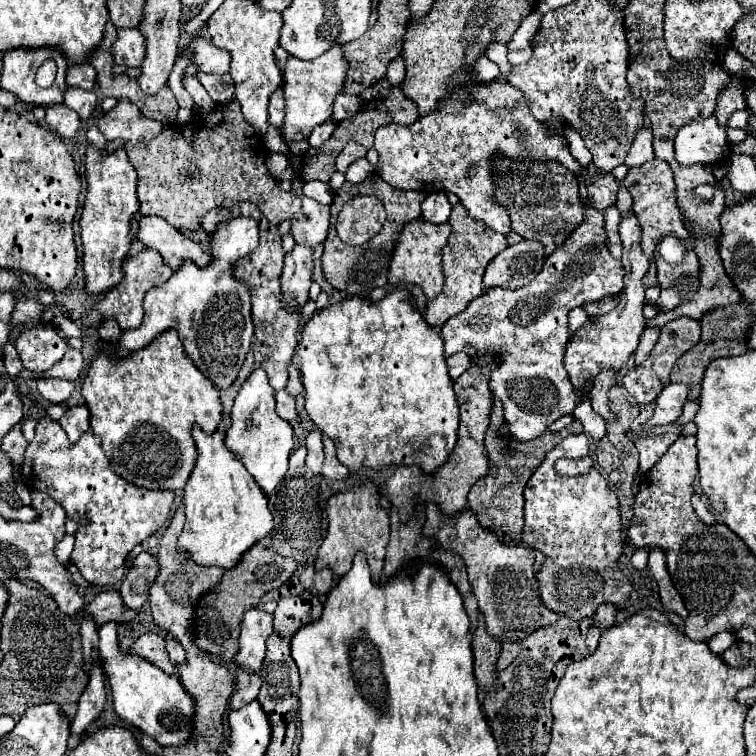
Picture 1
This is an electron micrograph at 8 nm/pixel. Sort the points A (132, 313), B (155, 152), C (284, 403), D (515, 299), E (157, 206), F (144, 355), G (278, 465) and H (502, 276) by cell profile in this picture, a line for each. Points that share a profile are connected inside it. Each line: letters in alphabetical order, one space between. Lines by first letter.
A
B E
C
D
F
G
H

